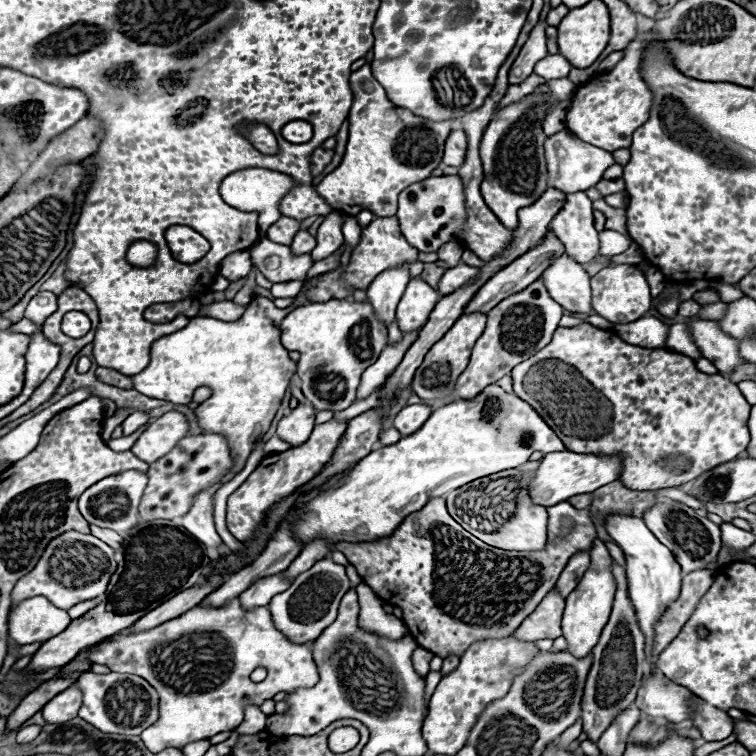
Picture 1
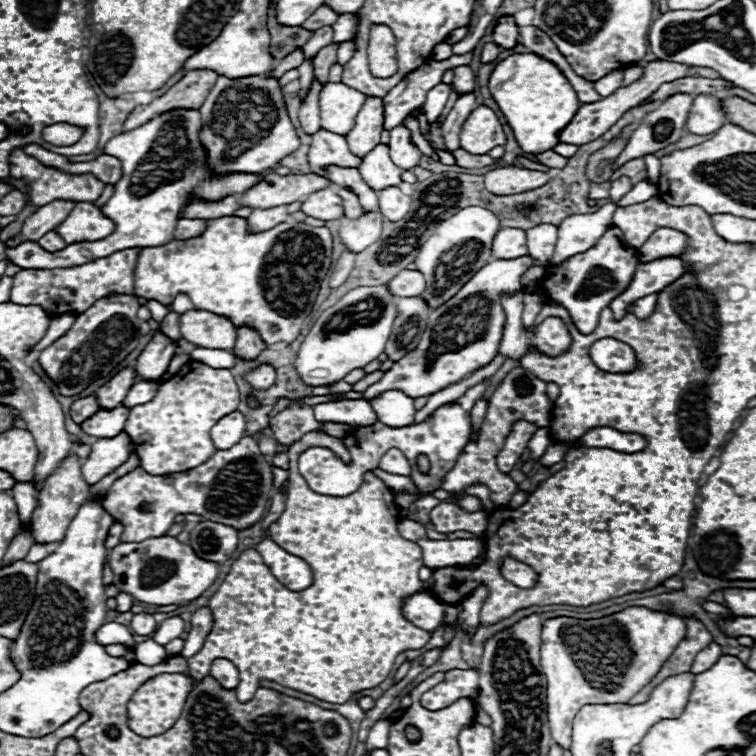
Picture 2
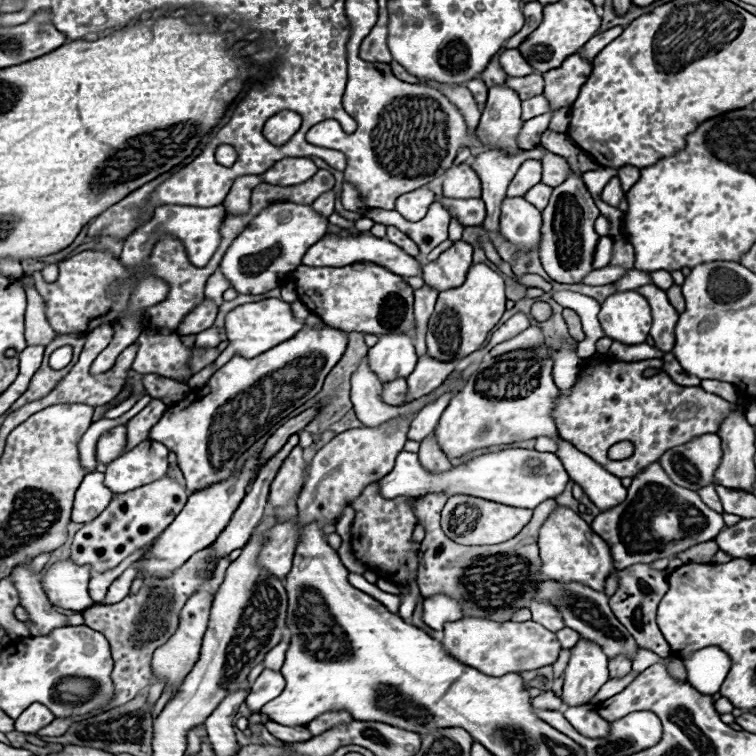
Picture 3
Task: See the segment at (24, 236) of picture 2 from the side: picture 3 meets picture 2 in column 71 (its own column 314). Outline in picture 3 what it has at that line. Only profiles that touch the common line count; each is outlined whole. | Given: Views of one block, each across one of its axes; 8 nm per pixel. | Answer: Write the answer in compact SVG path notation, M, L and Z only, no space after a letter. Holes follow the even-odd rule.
M324 192L318 200L312 202L312 210L318 212L324 218L330 218L330 214L334 212L334 192Z

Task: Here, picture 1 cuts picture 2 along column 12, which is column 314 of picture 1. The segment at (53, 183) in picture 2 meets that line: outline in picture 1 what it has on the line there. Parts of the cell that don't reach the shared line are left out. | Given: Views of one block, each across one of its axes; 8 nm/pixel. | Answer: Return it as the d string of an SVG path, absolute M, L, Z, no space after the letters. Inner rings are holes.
M316 148L312 152L312 176L318 176L324 170L324 166L332 160L332 154L334 150L322 150L322 148Z

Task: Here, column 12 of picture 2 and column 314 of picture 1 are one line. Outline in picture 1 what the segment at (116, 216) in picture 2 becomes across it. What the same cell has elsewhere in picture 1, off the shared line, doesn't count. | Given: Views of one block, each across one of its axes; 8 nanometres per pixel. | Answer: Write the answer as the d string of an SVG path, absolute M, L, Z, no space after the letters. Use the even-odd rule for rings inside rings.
M330 212L324 218L324 222L320 224L318 234L316 234L318 244L310 252L312 254L312 262L328 258L330 254L334 254L344 244L344 236L342 236L342 230L340 230L344 220L346 220L346 214L342 214L342 212Z

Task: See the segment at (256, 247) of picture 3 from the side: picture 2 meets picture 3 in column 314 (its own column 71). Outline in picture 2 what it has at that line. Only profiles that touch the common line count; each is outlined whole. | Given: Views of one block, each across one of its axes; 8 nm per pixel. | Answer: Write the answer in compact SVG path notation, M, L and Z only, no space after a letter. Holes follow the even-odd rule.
M78 202L70 216L56 228L66 244L82 240L100 240L114 232L112 220L104 218L100 208L90 202Z

